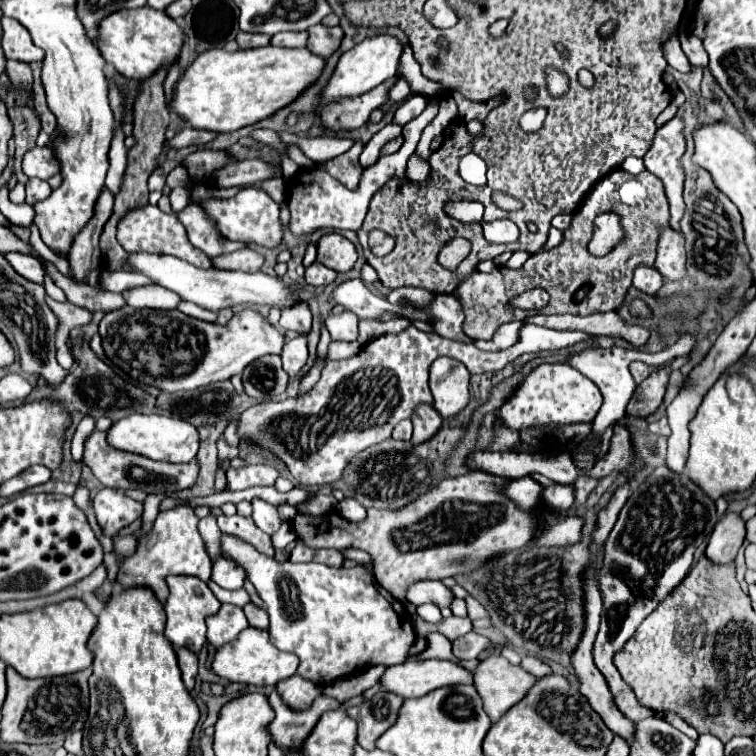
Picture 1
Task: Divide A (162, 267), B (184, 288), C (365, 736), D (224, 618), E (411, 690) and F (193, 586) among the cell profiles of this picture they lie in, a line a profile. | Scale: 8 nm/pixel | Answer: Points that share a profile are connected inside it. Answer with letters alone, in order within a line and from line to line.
A B
C
D
E
F

